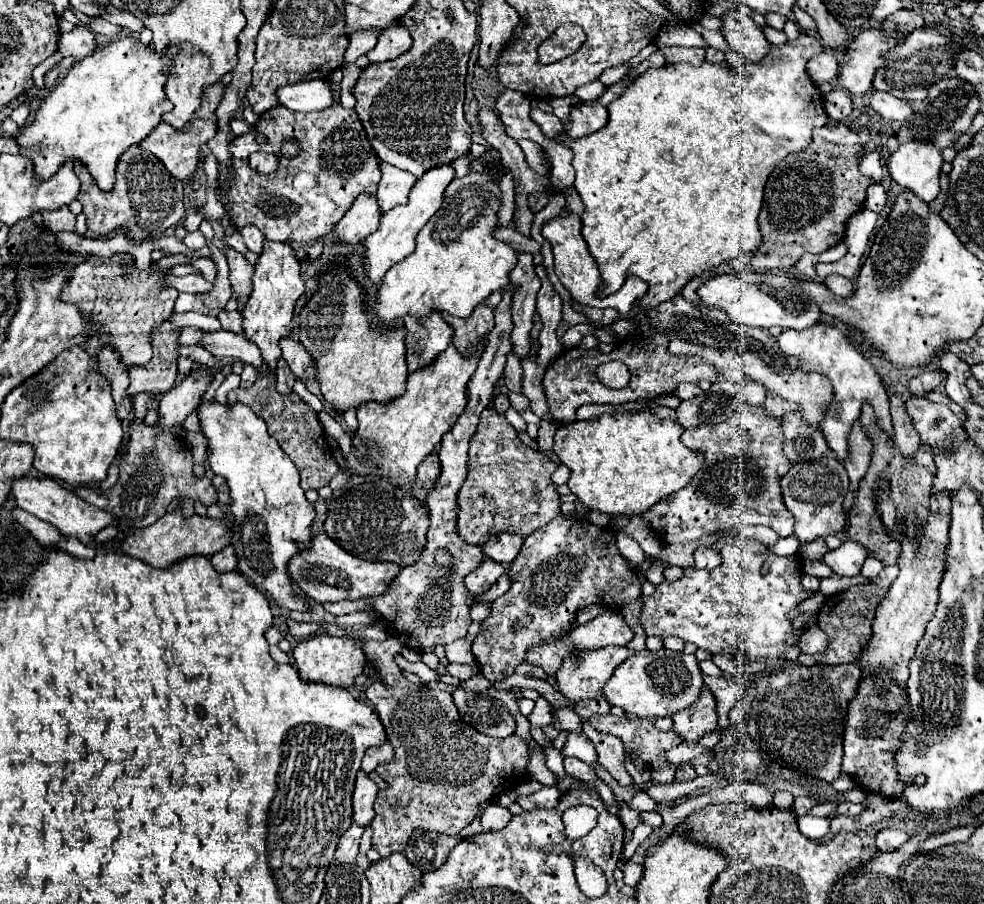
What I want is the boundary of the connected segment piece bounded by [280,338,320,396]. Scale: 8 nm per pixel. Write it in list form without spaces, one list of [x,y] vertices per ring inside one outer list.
[[[284,338],[280,342],[280,346],[282,346],[282,358],[288,362],[296,380],[302,380],[312,394],[320,396],[318,384],[314,380],[314,360],[312,360],[312,356],[304,350],[304,346],[300,346],[300,342],[296,342],[292,338]]]

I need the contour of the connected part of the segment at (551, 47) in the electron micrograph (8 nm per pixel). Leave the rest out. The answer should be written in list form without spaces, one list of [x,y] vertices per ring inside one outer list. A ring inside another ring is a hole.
[[[565,23],[540,44],[540,48],[538,48],[540,62],[552,64],[552,62],[558,62],[566,56],[572,56],[585,40],[586,36],[580,26]]]

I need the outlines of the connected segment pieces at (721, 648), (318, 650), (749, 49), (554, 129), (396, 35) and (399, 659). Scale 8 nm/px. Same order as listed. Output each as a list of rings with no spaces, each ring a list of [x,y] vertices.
[[[736,536],[724,538],[712,546],[718,550],[722,564],[714,570],[698,570],[698,568],[684,568],[684,576],[676,582],[664,580],[656,586],[652,596],[644,596],[644,610],[640,622],[648,636],[678,636],[684,642],[692,642],[702,650],[711,654],[742,654],[744,662],[750,660],[768,660],[772,668],[780,668],[786,662],[780,658],[788,646],[796,644],[802,632],[792,630],[792,622],[786,618],[786,612],[796,608],[802,600],[810,598],[812,592],[806,592],[800,586],[802,564],[794,558],[798,556],[776,556],[770,554],[768,546],[758,540]]]
[[[318,634],[308,640],[300,640],[292,650],[296,660],[296,668],[302,682],[320,682],[336,688],[354,686],[354,678],[362,674],[366,656],[362,652],[362,644],[354,638],[332,638],[328,634]]]
[[[738,8],[734,12],[728,12],[722,22],[724,38],[748,62],[760,62],[768,54],[770,42],[764,38],[764,32],[754,24],[748,10]]]
[[[532,108],[532,110],[530,110],[530,118],[540,126],[540,130],[542,130],[548,138],[560,136],[562,124],[560,124],[560,120],[558,120],[554,114],[548,114],[548,112],[542,112],[542,110],[538,110],[538,108]]]
[[[392,24],[378,36],[378,44],[366,56],[370,62],[384,62],[404,54],[412,46],[412,36],[402,24]]]
[[[401,654],[395,656],[395,661],[401,670],[417,675],[426,683],[439,680],[438,672],[428,668],[422,661],[410,663]]]

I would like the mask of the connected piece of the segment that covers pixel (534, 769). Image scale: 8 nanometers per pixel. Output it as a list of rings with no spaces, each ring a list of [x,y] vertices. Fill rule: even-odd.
[[[534,744],[534,748],[530,748],[530,754],[532,754],[532,758],[530,758],[530,764],[528,764],[528,776],[538,780],[542,786],[558,786],[558,778],[544,764],[542,748],[538,748]]]

